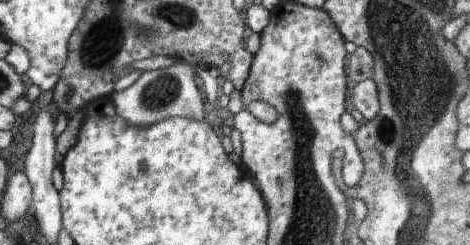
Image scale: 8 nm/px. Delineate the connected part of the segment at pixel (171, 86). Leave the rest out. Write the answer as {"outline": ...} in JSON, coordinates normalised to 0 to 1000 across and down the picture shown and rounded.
{"outline":[[[377,245],[368,269],[306,290],[294,327],[260,376],[234,392],[247,465],[255,465],[285,522],[311,522],[357,482],[398,482],[434,494],[443,486],[434,457],[434,408],[417,351],[415,269]]]}

